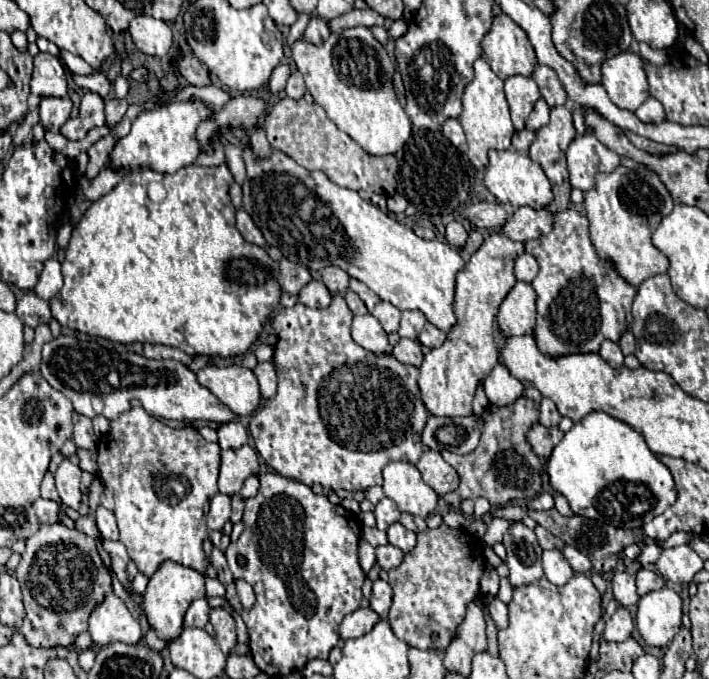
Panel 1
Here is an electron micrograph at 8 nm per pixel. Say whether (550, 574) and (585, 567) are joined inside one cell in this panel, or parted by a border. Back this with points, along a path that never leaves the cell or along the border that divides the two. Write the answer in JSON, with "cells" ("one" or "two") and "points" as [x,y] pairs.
{"cells":"two","points":[[561,551],[563,553],[564,559],[567,559],[567,562],[571,565],[571,568],[573,569],[574,573]]}

